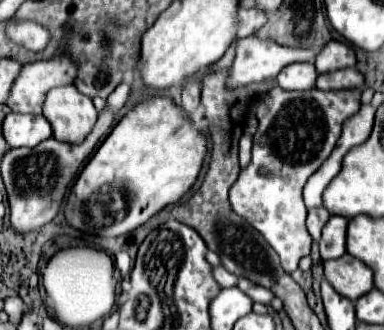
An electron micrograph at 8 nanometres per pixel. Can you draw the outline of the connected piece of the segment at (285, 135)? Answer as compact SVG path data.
M274 86L270 102L258 110L258 130L254 134L252 160L242 168L238 180L230 188L232 210L254 226L280 256L286 274L298 268L302 256L310 254L312 238L306 230L306 206L302 188L306 180L330 156L340 138L346 118L360 110L362 90L304 90L288 92Z

